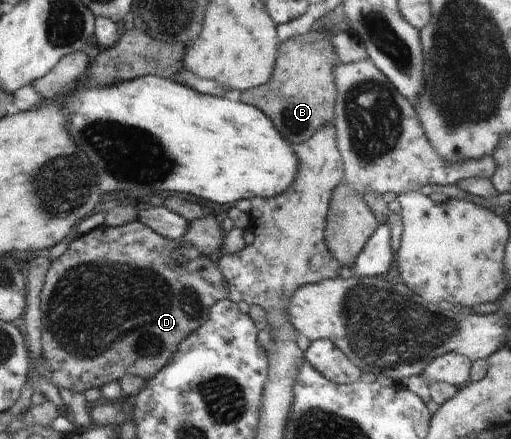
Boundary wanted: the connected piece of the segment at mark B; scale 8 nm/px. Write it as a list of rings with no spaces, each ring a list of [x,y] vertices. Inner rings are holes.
[[[312,27],[302,36],[279,43],[269,81],[238,93],[238,101],[260,109],[287,143],[303,143],[335,117],[332,71],[340,60],[332,45],[333,35],[324,28]]]

